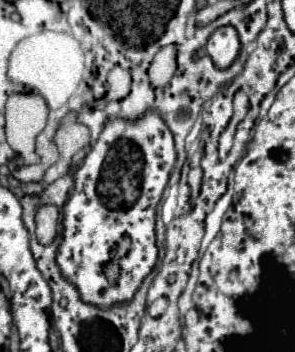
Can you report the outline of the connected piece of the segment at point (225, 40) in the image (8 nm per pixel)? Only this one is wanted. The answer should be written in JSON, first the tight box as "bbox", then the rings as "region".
{"bbox":[205,26,239,68],"region":[[[221,26],[209,36],[205,48],[217,68],[227,68],[239,54],[239,34],[233,26]]]}

